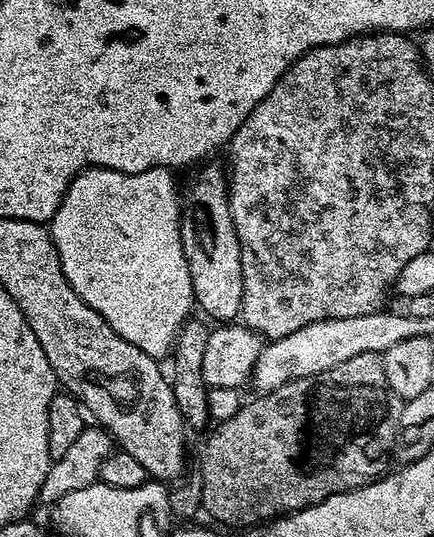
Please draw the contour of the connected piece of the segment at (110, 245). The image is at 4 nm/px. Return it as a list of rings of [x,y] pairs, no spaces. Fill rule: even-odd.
[[[101,166],[87,167],[70,184],[62,204],[58,204],[58,212],[54,212],[50,223],[52,243],[58,252],[62,272],[66,276],[66,280],[70,280],[70,288],[74,288],[74,292],[78,292],[78,296],[82,296],[82,300],[86,304],[90,304],[90,308],[94,308],[94,312],[98,312],[98,316],[102,316],[102,320],[106,320],[106,324],[110,324],[110,328],[114,328],[114,332],[118,332],[118,336],[122,336],[122,340],[130,340],[130,344],[134,344],[134,348],[142,348],[142,352],[146,352],[146,356],[157,360],[164,360],[164,357],[166,359],[169,357],[177,334],[186,321],[185,315],[182,316],[180,313],[188,305],[191,307],[194,302],[190,268],[186,264],[186,256],[182,248],[182,236],[180,235],[182,210],[178,205],[178,190],[176,194],[176,182],[172,179],[172,174],[173,171],[167,166],[155,166],[146,172],[134,172],[133,174],[107,170]]]

